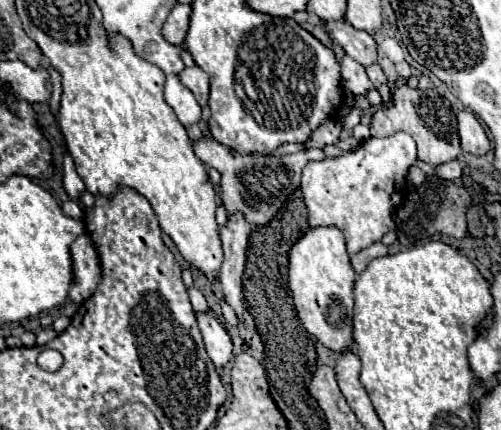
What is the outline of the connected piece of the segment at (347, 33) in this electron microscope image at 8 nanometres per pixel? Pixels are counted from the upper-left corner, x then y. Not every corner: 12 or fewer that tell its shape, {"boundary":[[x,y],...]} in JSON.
{"boundary":[[346,19],[322,21],[330,39],[358,63],[376,61],[376,41]]}

